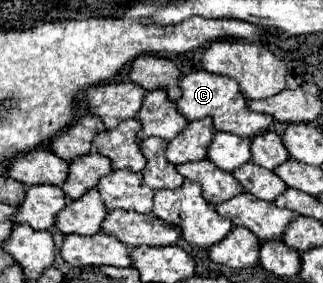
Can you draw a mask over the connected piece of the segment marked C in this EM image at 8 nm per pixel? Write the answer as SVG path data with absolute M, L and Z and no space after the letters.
M195 70L191 74L185 74L179 78L179 88L181 88L181 98L175 102L177 110L187 118L187 120L199 120L199 118L211 118L213 126L219 132L229 132L235 136L243 138L253 138L259 132L265 132L269 124L273 122L271 116L267 114L257 114L247 108L247 100L239 92L239 86L233 78L227 76L217 76L205 70Z

